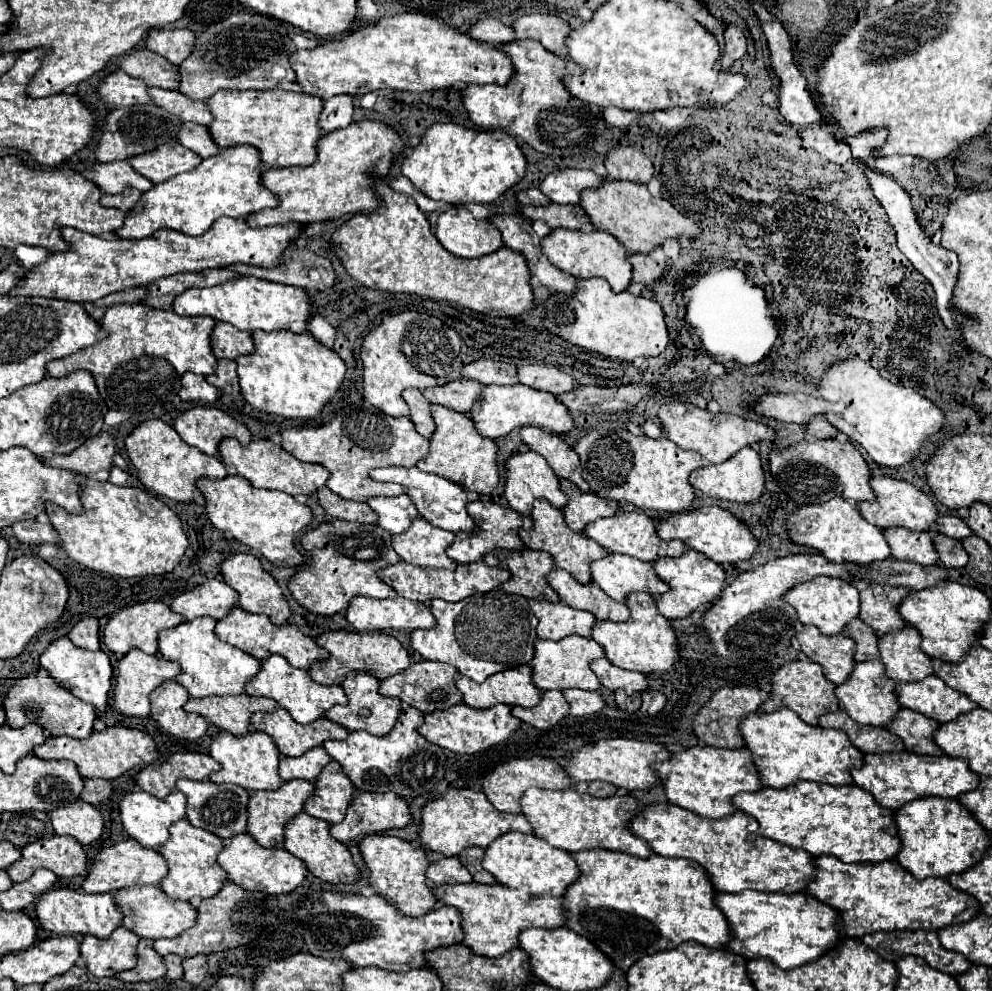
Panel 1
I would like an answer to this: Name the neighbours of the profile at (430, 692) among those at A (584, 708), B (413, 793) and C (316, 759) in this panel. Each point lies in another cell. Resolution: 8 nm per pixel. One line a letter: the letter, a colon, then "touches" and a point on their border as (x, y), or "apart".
A: apart
B: touches (417, 709)
C: apart

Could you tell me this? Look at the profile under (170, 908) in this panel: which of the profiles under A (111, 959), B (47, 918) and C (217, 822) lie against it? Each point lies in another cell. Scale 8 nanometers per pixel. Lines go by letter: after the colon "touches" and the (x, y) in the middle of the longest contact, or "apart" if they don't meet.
A: touches (130, 931)
B: touches (117, 909)
C: apart

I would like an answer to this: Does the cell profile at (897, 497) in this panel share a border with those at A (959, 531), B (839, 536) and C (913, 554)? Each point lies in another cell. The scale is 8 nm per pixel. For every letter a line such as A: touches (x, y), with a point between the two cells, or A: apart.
A: touches (933, 523)
B: touches (867, 520)
C: touches (906, 528)

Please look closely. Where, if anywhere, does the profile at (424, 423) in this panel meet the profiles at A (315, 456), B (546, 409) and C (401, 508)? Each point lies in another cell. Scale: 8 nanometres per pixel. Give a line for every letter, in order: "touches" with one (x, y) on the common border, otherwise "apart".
A: touches (415, 428)
B: apart
C: apart

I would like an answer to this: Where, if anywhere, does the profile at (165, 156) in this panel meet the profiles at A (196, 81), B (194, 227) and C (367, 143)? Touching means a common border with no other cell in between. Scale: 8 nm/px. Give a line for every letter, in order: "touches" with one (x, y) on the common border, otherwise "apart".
A: apart
B: touches (181, 173)
C: apart

